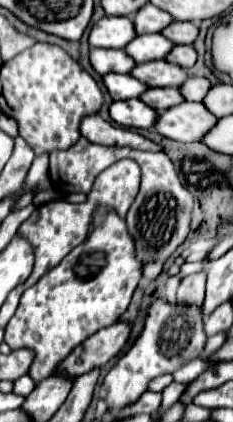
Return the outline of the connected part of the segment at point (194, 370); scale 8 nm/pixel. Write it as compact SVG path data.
M196 358L194 362L188 362L186 366L182 366L182 368L178 368L172 376L174 376L174 382L188 384L188 382L192 382L192 380L196 380L204 370L208 370L208 368L212 368L216 362L204 362L202 358Z

